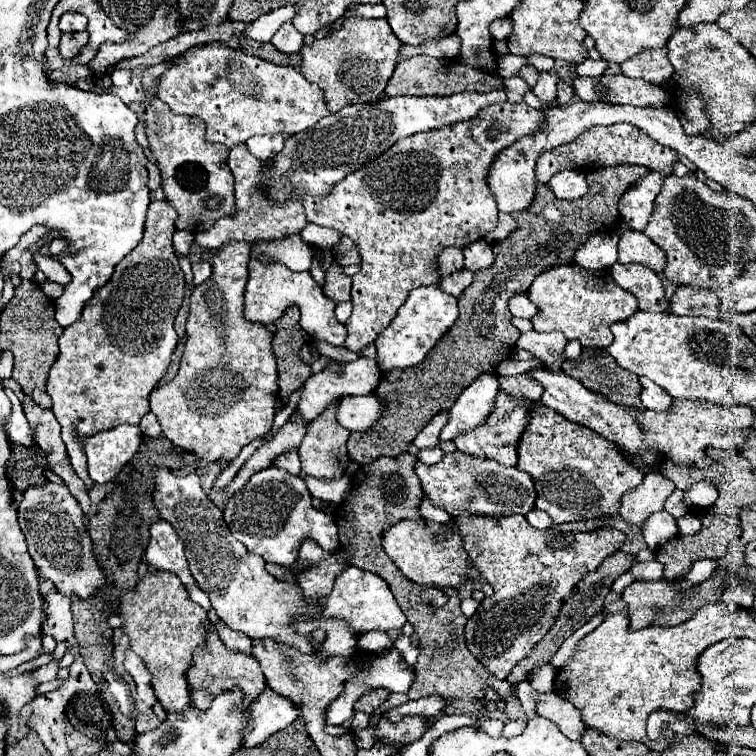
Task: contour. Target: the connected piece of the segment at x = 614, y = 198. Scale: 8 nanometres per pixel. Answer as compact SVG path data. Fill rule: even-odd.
M612 166L612 168L602 168L602 170L592 170L586 174L586 182L588 182L588 192L578 198L578 200L558 200L554 196L554 192L546 186L546 184L536 184L536 196L530 208L522 210L522 212L514 212L512 218L518 222L518 228L504 240L494 242L492 244L492 252L496 254L496 260L490 268L486 270L478 270L474 272L474 280L472 284L462 292L462 296L458 298L458 308L460 308L460 316L454 322L454 326L438 340L438 344L428 352L428 356L424 358L422 364L418 364L416 368L406 368L406 370L390 370L382 374L382 380L378 384L378 388L374 390L374 394L380 398L380 402L384 404L384 412L380 416L380 420L366 432L352 432L348 438L348 456L350 460L356 460L358 464L368 464L374 462L380 456L398 456L400 452L406 450L406 446L416 438L416 434L420 432L420 428L424 428L424 424L428 424L428 420L440 412L440 410L448 410L452 408L452 404L456 402L456 398L472 384L472 380L484 372L496 372L496 366L510 358L514 354L516 348L516 340L520 336L520 330L512 326L510 318L512 312L508 310L508 300L516 294L528 292L532 280L552 268L552 266L560 266L560 264L570 264L574 250L586 242L590 232L614 232L616 222L620 220L618 214L618 200L620 196L642 176L646 174L648 168L644 166Z

